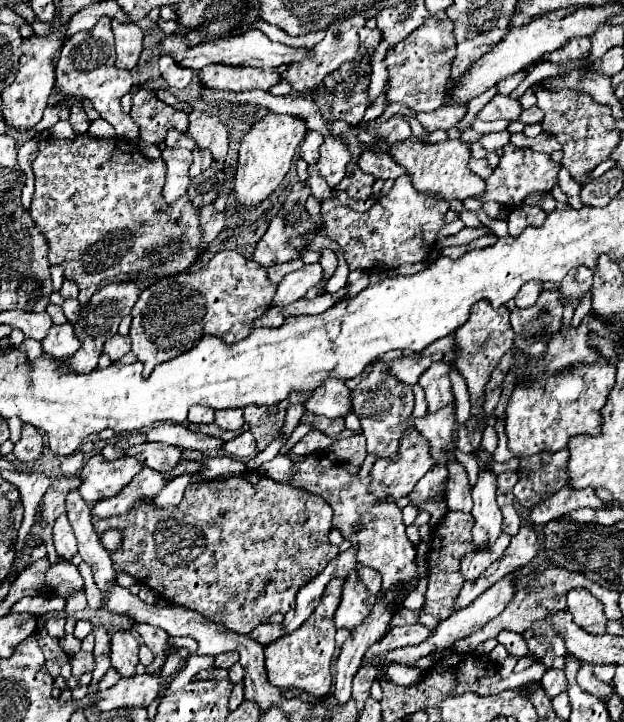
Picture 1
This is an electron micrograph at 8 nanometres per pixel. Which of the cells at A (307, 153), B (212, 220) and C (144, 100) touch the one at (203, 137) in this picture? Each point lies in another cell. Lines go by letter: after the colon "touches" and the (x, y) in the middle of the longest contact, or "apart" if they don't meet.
A: apart
B: apart
C: touches (188, 123)

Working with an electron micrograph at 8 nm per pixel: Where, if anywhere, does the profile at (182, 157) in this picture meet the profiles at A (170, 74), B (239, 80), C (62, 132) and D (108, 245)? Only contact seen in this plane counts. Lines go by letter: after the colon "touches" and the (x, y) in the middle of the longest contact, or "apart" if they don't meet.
A: apart
B: apart
C: apart
D: touches (164, 184)

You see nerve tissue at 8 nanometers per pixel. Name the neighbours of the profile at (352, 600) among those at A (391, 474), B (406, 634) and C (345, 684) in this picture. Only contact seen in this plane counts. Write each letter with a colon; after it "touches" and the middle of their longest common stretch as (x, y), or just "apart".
A: apart
B: apart
C: touches (366, 616)

